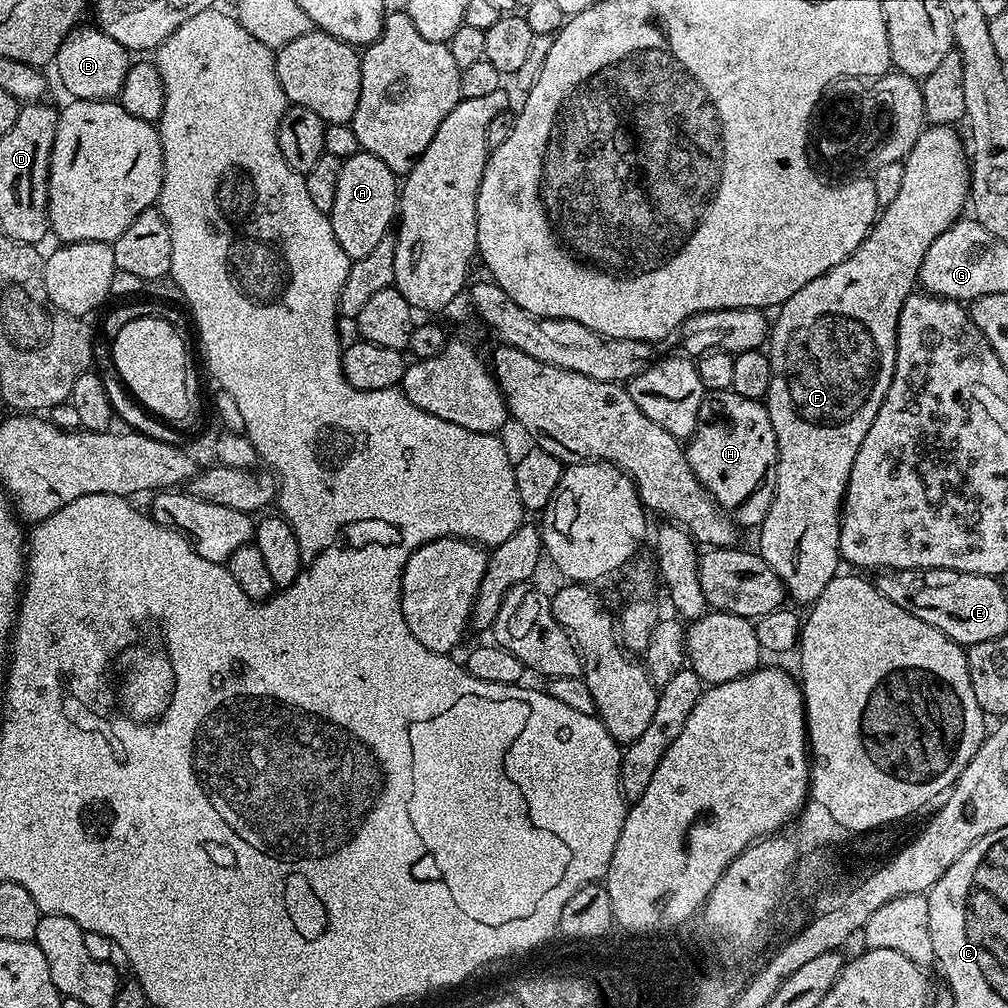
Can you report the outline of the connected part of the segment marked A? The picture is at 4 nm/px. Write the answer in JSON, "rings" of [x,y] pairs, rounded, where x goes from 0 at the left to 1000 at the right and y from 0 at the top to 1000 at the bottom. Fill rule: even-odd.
{"rings":[[[360,149],[344,156],[337,164],[335,188],[331,190],[331,204],[327,211],[331,236],[346,258],[363,256],[381,234],[386,233],[388,224],[395,214],[395,175],[371,153]]]}

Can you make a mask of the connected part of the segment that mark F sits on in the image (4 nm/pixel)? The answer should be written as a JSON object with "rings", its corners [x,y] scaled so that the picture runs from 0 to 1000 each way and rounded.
{"rings":[[[926,123],[918,126],[914,135],[910,137],[906,148],[895,160],[897,173],[895,175],[895,188],[891,190],[891,196],[887,200],[876,203],[875,209],[870,213],[868,222],[861,229],[861,235],[854,240],[851,248],[847,248],[845,254],[840,254],[831,264],[827,264],[819,272],[808,276],[808,280],[800,280],[792,292],[788,292],[780,301],[773,303],[772,309],[768,313],[768,320],[764,325],[764,336],[760,341],[762,358],[766,374],[760,394],[760,404],[764,411],[764,419],[768,423],[770,432],[770,486],[766,490],[764,506],[760,506],[760,514],[752,522],[754,528],[754,544],[752,551],[758,555],[760,562],[772,569],[772,573],[778,578],[778,586],[783,592],[786,591],[797,601],[804,601],[819,585],[821,578],[834,566],[835,553],[833,550],[833,514],[837,503],[837,491],[841,485],[841,475],[843,466],[847,462],[847,454],[851,454],[851,446],[855,442],[855,435],[859,435],[859,427],[871,415],[871,407],[879,395],[879,387],[883,387],[883,379],[887,375],[889,366],[889,328],[891,327],[891,315],[895,312],[895,304],[901,294],[906,293],[913,276],[913,261],[923,248],[927,236],[935,232],[943,222],[947,222],[953,217],[955,208],[961,201],[960,196],[960,164],[962,162],[961,152],[958,150],[958,143],[952,140],[952,135],[948,132],[947,126],[938,123]]]}

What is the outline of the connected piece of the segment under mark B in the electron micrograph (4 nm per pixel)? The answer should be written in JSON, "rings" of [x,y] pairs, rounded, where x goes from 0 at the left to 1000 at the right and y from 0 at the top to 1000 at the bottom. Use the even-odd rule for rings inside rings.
{"rings":[[[94,26],[83,27],[72,28],[62,42],[62,46],[58,46],[54,61],[56,75],[60,78],[61,85],[68,91],[68,96],[77,99],[114,100],[125,81],[129,53],[101,29]]]}

